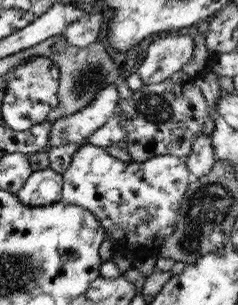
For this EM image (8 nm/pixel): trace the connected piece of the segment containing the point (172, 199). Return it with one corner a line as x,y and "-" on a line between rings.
87,142
73,152
69,166
60,175
61,202
83,207
97,217
113,245
123,240
123,246
135,246
141,256
150,257
157,256
163,240
173,231
183,193
191,181
180,157
161,155
140,163
123,162

